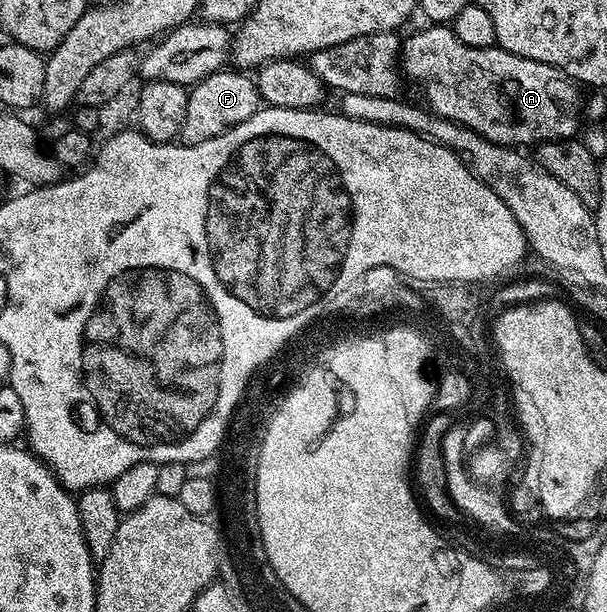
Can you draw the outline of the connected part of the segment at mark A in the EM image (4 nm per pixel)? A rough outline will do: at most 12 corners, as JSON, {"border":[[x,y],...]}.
{"border":[[446,23],[401,42],[427,109],[497,145],[579,136],[567,73]]}

